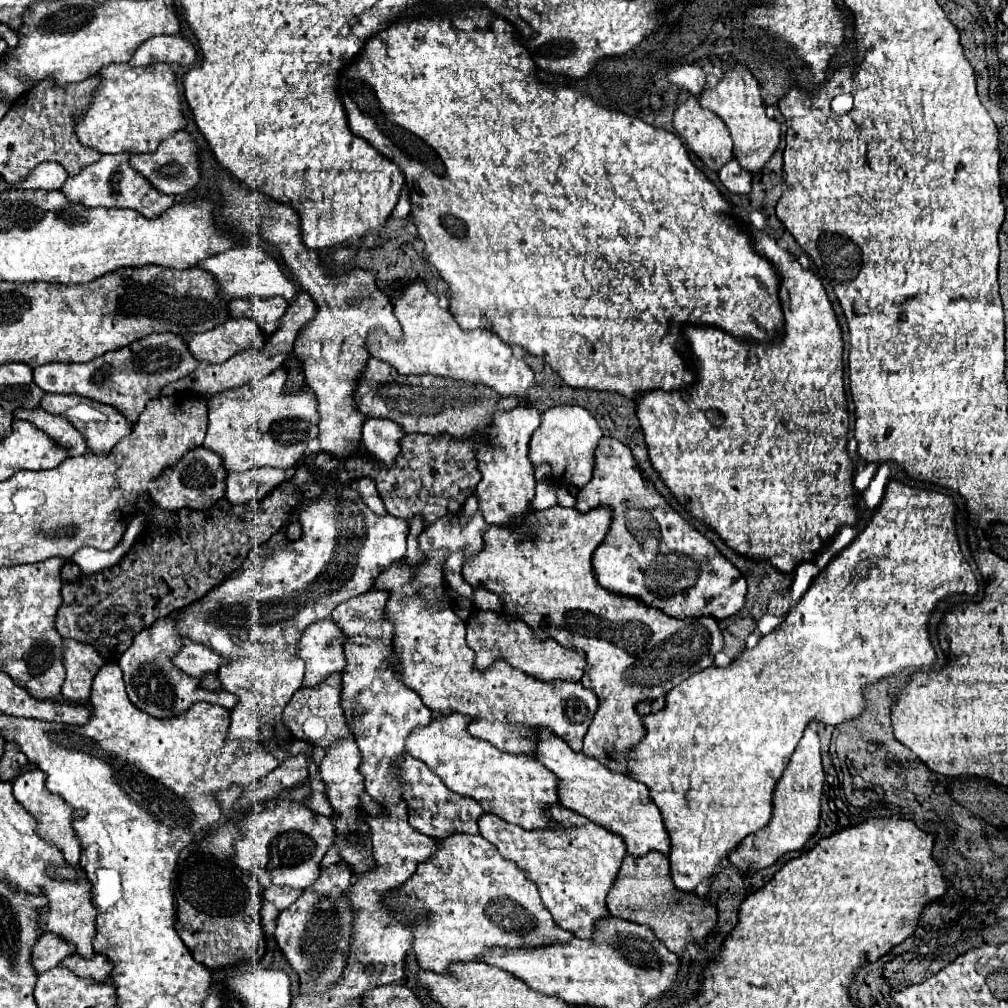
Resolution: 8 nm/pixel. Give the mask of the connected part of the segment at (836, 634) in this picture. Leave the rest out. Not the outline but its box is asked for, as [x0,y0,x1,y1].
[628,482,978,892]

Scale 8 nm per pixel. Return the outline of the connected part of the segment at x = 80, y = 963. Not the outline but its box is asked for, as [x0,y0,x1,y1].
[60,954,112,982]

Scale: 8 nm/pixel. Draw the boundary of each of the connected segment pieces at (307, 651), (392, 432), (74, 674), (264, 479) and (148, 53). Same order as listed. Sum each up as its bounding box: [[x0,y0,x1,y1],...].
[[296,618,344,686],[362,418,406,466],[62,640,104,702],[226,466,290,504],[130,34,196,67]]

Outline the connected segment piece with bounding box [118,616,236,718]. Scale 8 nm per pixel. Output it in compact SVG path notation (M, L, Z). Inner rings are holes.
M172 616L160 618L160 622L154 622L148 630L136 634L132 646L118 660L118 666L124 672L126 692L132 704L156 718L170 718L174 714L182 714L194 702L202 702L202 700L232 710L236 706L234 694L226 690L216 690L216 692L206 690L196 678L184 674L172 664L172 654L176 654L180 646L182 646L182 640L180 640L180 634L176 634L176 618Z

